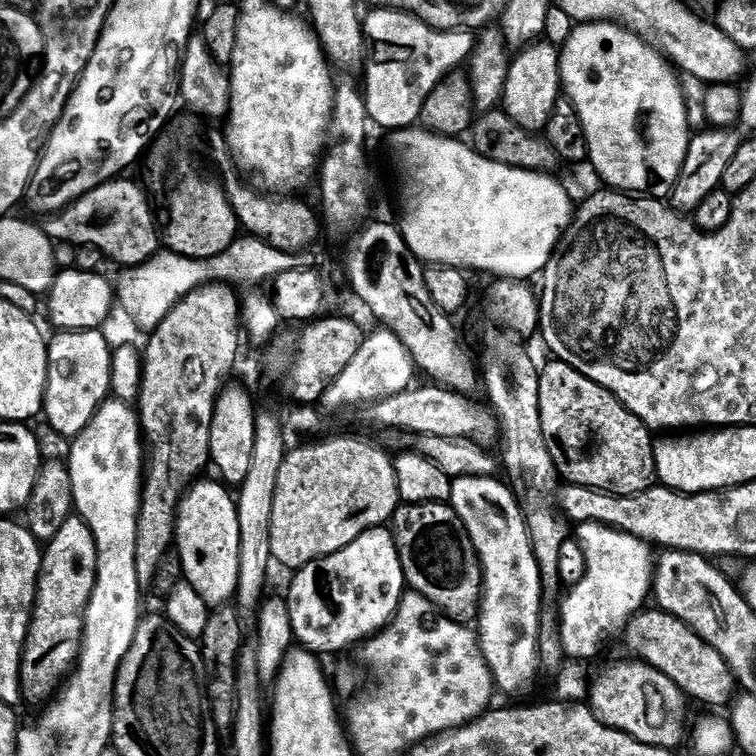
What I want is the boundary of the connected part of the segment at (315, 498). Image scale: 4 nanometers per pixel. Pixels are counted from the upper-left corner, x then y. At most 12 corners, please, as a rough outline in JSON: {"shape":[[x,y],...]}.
{"shape":[[364,440],[287,453],[271,559],[291,570],[387,525],[396,466]]}

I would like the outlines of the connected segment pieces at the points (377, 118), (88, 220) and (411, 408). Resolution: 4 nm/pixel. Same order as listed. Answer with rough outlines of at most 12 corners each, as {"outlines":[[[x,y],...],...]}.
{"outlines":[[[410,12],[363,17],[368,119],[411,128],[469,59],[463,31]],[[107,180],[49,215],[44,233],[121,266],[158,252],[149,197]],[[413,387],[363,409],[376,424],[492,450],[487,403]]]}

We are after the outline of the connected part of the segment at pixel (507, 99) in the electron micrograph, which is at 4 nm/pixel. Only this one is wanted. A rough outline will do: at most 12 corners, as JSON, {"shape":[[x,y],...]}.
{"shape":[[538,42],[511,61],[502,108],[536,136],[561,90],[559,51]]}

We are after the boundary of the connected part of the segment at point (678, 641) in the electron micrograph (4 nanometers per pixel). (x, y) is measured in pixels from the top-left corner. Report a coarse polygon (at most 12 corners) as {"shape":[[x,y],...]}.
{"shape":[[637,612],[631,655],[685,697],[727,709],[726,658],[668,612]]}

